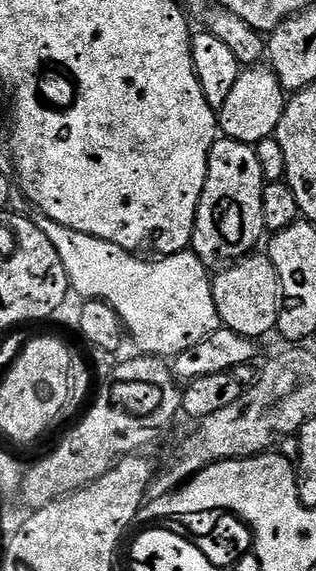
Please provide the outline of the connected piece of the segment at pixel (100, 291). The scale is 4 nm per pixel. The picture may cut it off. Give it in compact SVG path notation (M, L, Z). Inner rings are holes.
M34 211L31 219L39 230L43 230L43 234L47 234L47 238L51 238L51 246L55 246L59 259L63 261L63 270L67 270L70 289L85 300L102 300L110 304L125 325L128 339L137 343L138 353L172 358L195 346L195 342L203 342L207 334L215 334L215 330L222 327L219 310L215 310L210 269L191 250L153 258L157 260L140 260L137 257L140 255L128 248L120 248L91 234L79 234L79 230L71 230L67 226L59 226L59 222L47 218L42 212Z

